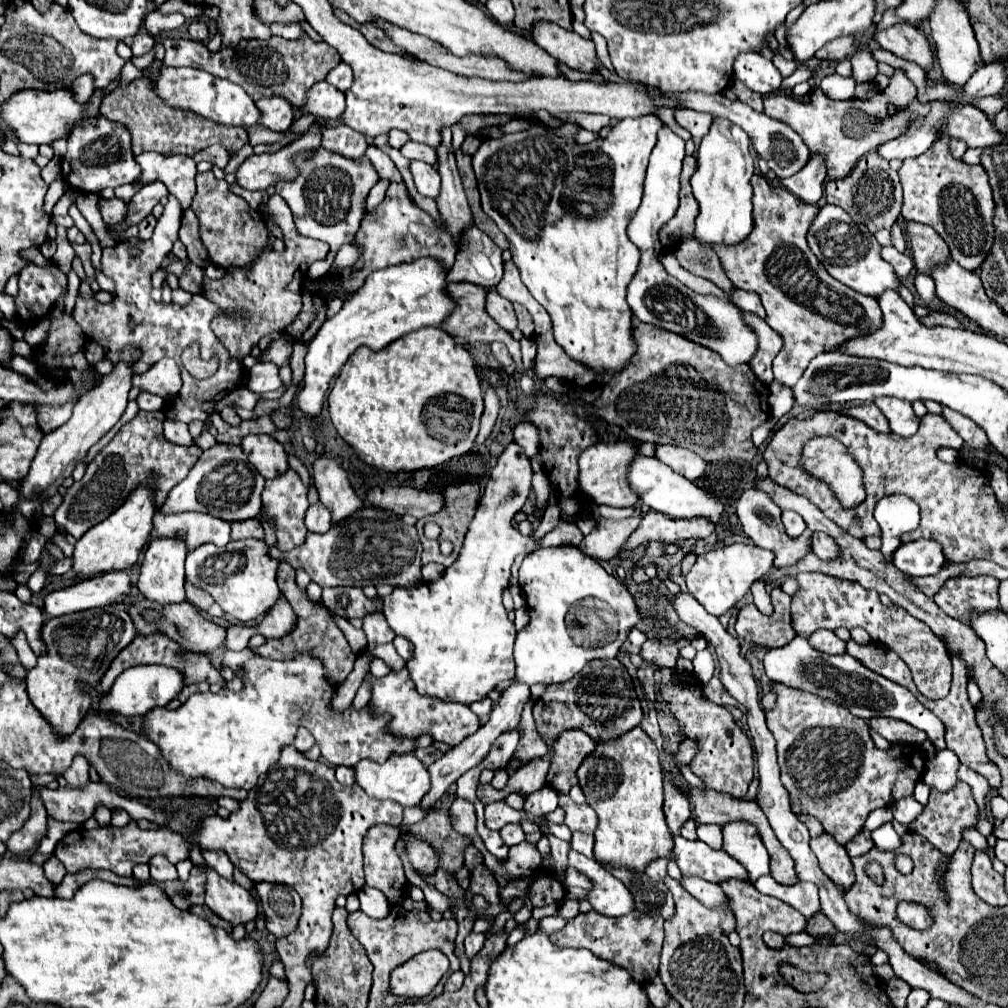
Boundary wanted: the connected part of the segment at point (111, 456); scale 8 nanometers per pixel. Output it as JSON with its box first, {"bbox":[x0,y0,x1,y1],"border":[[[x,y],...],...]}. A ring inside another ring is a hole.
{"bbox":[53,411,201,539],"border":[[[139,411],[135,415],[135,419],[129,425],[125,425],[117,433],[117,437],[95,455],[95,459],[89,463],[81,483],[79,485],[73,483],[65,491],[61,505],[57,507],[57,511],[53,515],[55,523],[63,525],[69,535],[79,539],[87,529],[105,521],[113,511],[117,511],[137,487],[141,487],[141,485],[149,487],[153,477],[155,477],[155,481],[151,485],[153,497],[155,497],[153,505],[159,509],[165,503],[169,491],[179,481],[185,479],[185,475],[193,467],[193,463],[201,457],[201,449],[195,445],[179,447],[179,445],[169,443],[161,431],[163,419],[165,419],[163,411],[153,411],[153,413]]]}

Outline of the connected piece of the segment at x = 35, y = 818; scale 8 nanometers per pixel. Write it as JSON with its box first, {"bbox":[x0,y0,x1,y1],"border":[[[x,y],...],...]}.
{"bbox":[7,785,47,855],"border":[[[33,785],[33,795],[31,795],[31,817],[25,823],[25,827],[21,827],[19,831],[15,831],[7,845],[7,851],[11,855],[23,855],[31,849],[35,849],[39,845],[39,841],[43,839],[47,831],[47,809],[39,797],[39,787]]]}

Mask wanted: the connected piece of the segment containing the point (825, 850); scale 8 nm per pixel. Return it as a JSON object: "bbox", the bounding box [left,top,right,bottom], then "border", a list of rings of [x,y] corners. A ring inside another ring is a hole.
{"bbox":[811,833,853,891],"border":[[[823,833],[817,839],[811,839],[811,849],[819,861],[819,867],[825,871],[825,875],[829,875],[829,879],[841,887],[843,891],[847,891],[853,881],[853,865],[849,855],[845,855],[845,847],[839,845],[829,833]]]}

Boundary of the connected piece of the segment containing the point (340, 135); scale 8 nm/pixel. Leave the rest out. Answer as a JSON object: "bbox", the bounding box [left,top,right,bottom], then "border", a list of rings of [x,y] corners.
{"bbox":[321,125,367,159],"border":[[[345,125],[325,129],[321,145],[329,147],[329,151],[349,155],[351,159],[359,159],[361,155],[365,155],[365,149],[367,149],[365,137],[357,135],[357,131],[353,131],[351,127],[345,127]]]}

